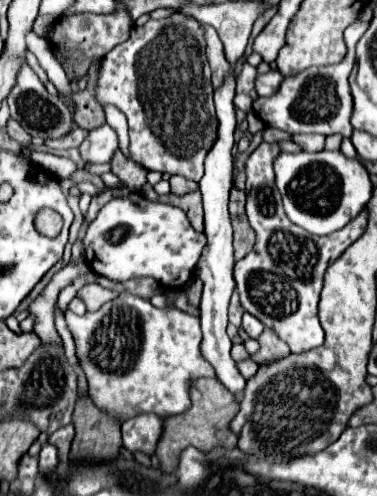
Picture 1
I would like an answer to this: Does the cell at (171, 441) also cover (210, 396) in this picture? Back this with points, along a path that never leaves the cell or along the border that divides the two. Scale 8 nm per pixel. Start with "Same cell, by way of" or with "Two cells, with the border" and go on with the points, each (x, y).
Same cell, by way of (195, 422)

